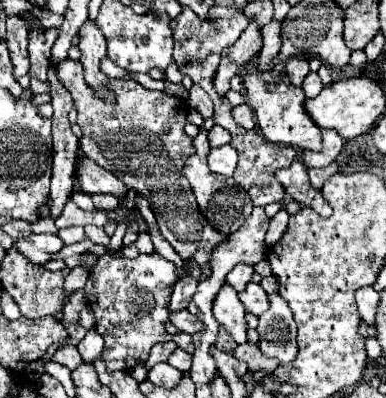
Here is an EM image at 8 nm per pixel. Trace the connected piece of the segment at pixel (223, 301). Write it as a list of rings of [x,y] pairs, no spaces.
[[[223,285],[213,303],[213,315],[221,327],[235,339],[237,345],[247,343],[247,321],[245,307],[237,297],[237,291],[229,285]]]

